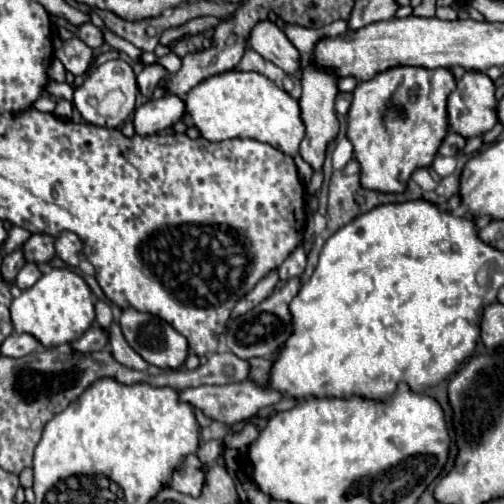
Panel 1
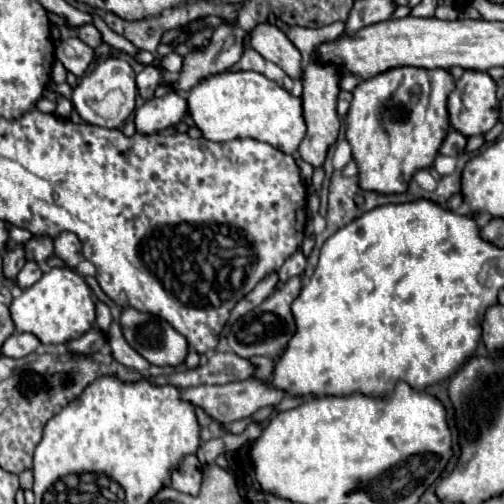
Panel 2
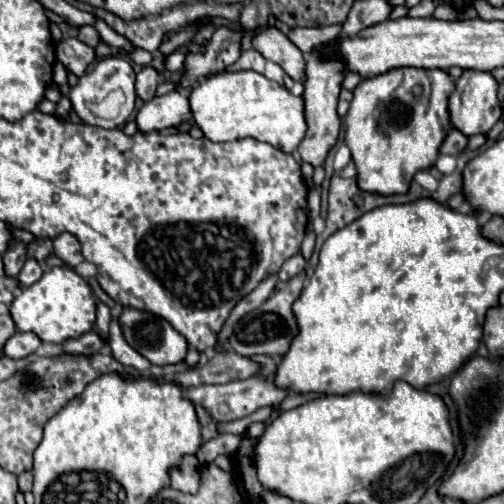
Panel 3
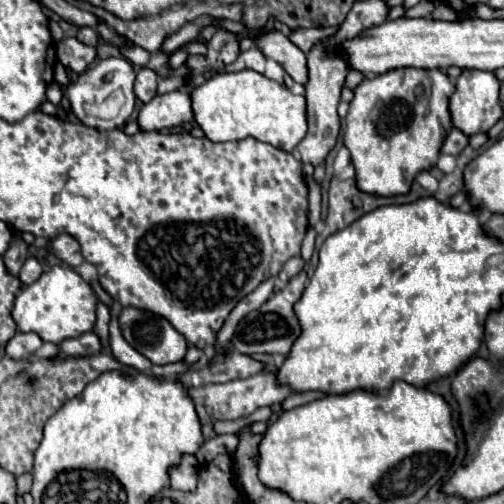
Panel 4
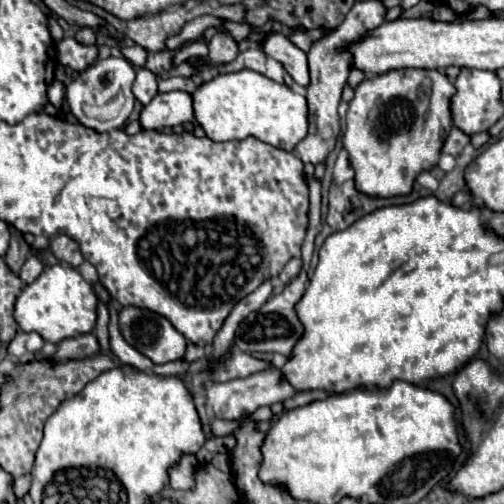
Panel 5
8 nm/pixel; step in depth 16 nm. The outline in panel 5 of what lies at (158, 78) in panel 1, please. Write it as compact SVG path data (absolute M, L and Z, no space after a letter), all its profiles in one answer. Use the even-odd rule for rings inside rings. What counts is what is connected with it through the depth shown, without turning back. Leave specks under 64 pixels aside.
M140 68L138 74L136 74L132 92L134 92L136 100L138 100L142 106L150 104L150 100L158 94L158 76L152 74L152 72L146 70L146 68Z

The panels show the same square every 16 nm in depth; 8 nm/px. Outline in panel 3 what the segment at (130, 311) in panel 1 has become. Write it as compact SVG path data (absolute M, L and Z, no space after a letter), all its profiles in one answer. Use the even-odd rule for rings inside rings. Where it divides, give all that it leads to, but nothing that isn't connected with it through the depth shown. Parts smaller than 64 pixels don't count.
M124 308L120 314L120 328L126 342L152 364L178 364L188 352L186 338L176 332L168 320L152 312Z

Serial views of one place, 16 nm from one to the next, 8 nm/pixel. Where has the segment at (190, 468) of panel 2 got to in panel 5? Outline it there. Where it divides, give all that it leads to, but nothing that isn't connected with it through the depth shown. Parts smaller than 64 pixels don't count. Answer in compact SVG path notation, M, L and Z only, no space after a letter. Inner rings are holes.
M182 456L182 460L170 470L170 486L174 490L188 490L188 488L192 488L194 464L196 464L194 456Z

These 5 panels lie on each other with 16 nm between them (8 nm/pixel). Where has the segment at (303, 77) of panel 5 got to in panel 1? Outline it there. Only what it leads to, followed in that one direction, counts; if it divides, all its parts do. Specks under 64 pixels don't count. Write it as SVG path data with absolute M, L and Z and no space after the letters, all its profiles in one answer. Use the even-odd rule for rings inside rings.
M268 20L256 24L256 28L252 30L250 48L256 50L262 58L280 66L290 76L298 76L298 72L302 70L300 52L286 38L286 34Z

